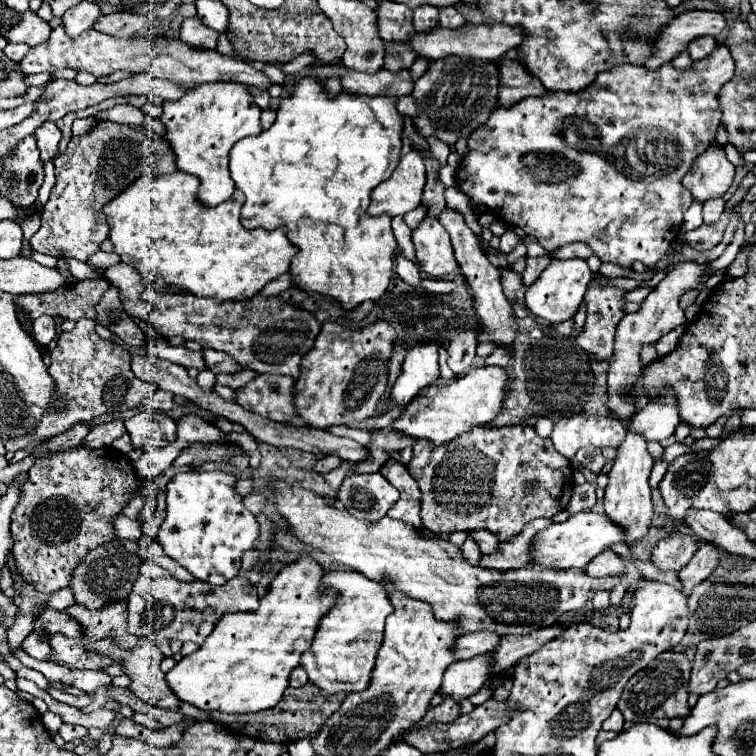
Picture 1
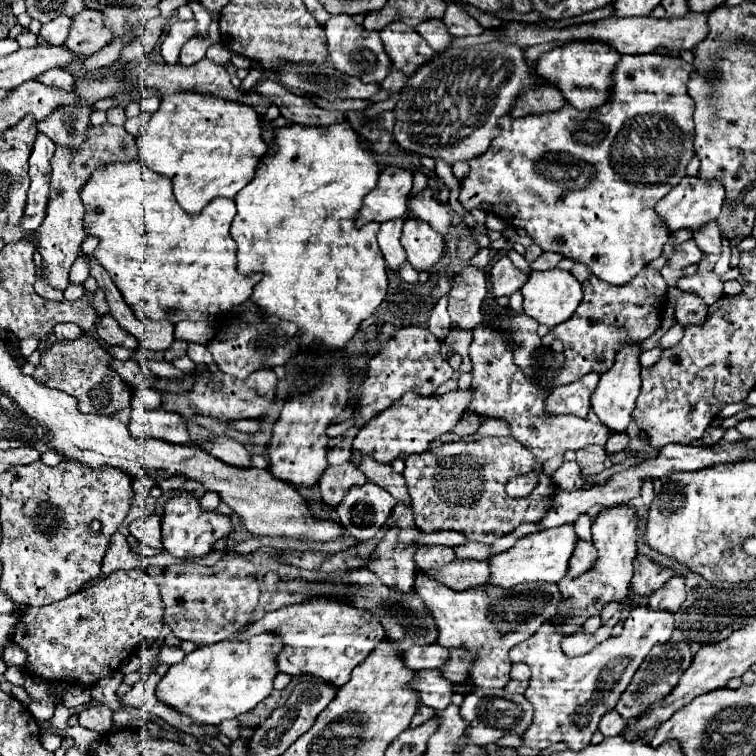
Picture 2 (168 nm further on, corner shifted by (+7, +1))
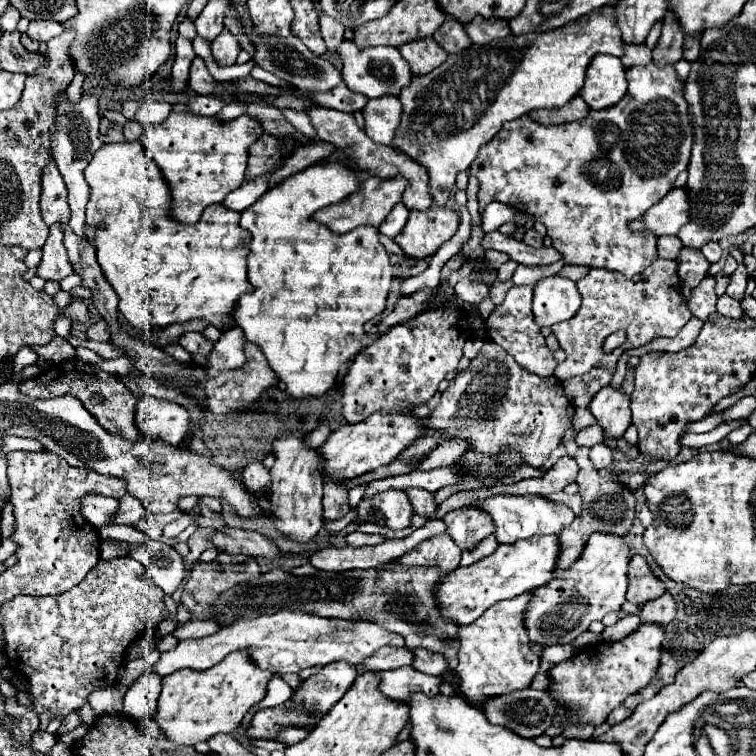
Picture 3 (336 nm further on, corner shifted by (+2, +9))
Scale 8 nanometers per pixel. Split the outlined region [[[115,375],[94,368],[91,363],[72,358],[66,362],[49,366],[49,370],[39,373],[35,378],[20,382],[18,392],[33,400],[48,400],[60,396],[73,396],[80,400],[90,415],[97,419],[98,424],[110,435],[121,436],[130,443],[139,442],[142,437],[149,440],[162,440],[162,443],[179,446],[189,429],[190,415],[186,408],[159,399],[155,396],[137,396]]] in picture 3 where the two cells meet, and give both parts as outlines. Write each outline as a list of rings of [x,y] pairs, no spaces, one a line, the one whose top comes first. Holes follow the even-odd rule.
[[[72,358],[66,362],[49,366],[49,370],[39,373],[35,378],[29,378],[20,382],[18,392],[33,400],[48,400],[60,396],[73,396],[80,400],[90,415],[97,419],[98,424],[110,435],[121,436],[121,439],[130,443],[139,442],[144,437],[135,424],[134,416],[136,406],[141,396],[135,395],[115,375],[94,368],[91,363],[83,362],[78,358]]]
[[[145,395],[136,406],[134,420],[144,437],[178,447],[189,429],[190,415],[175,402]]]

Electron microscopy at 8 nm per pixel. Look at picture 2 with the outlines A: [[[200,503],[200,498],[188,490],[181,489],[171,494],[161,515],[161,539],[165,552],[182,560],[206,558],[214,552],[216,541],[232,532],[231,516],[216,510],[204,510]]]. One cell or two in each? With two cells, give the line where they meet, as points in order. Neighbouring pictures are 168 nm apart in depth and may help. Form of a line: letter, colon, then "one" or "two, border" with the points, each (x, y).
A: one

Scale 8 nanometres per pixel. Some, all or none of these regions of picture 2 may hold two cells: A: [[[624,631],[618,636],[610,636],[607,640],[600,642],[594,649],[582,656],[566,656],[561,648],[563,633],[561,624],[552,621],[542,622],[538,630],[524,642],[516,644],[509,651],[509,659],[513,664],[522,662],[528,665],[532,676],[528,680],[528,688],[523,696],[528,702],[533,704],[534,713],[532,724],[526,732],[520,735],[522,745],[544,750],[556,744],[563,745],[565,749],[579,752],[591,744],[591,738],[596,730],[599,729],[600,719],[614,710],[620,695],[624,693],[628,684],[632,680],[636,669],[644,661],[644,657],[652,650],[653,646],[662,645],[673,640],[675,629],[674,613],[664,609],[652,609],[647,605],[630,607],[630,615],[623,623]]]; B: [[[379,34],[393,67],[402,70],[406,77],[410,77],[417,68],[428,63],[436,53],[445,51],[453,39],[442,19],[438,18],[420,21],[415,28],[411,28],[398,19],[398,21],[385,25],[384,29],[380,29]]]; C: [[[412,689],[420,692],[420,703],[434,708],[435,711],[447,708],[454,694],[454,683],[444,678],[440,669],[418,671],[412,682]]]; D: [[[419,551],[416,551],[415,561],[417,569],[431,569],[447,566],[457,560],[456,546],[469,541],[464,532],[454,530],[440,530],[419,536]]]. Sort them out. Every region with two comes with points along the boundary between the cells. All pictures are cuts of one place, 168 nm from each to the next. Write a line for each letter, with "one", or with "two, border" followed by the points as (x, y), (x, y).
A: one
B: two, border (415, 28), (415, 31), (437, 52)
C: one
D: two, border (420, 545), (439, 544), (453, 548)

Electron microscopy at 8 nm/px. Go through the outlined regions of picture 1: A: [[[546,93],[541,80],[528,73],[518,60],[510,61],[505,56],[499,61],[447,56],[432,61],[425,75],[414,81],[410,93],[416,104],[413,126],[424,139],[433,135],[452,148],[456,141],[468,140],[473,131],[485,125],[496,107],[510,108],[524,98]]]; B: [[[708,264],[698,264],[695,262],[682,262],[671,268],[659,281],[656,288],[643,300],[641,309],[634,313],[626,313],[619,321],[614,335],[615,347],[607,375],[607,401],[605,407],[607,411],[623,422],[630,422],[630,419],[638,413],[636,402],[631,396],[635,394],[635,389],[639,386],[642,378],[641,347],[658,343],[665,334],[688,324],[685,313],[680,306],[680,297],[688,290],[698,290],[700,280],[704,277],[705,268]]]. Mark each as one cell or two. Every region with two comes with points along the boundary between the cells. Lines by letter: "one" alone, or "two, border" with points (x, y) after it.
A: two, border (499, 61), (497, 99), (500, 105)
B: one

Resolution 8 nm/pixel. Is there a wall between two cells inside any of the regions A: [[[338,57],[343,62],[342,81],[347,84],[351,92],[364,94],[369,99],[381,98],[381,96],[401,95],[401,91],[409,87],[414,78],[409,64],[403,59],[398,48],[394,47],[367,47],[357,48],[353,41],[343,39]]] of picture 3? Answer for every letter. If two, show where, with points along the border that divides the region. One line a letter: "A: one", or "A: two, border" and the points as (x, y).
A: one

